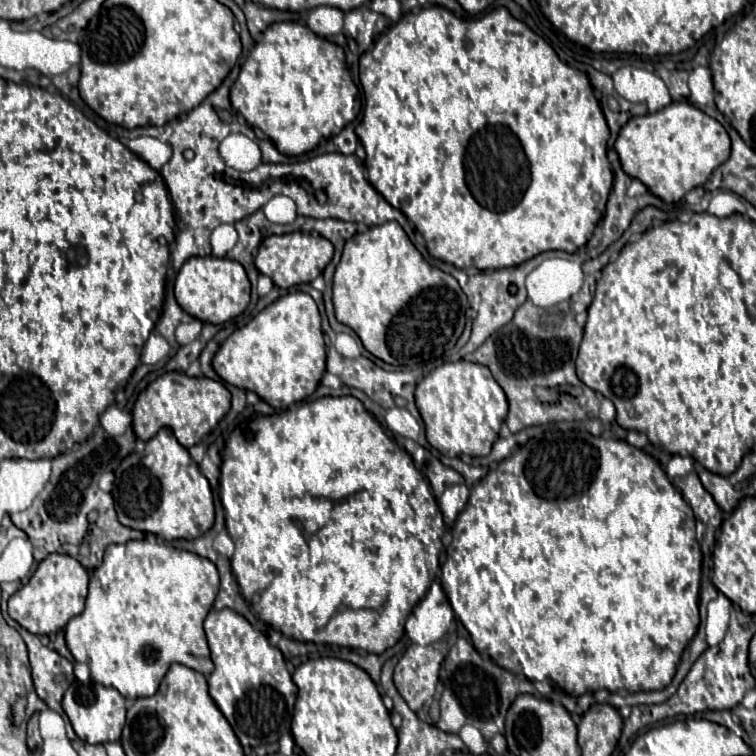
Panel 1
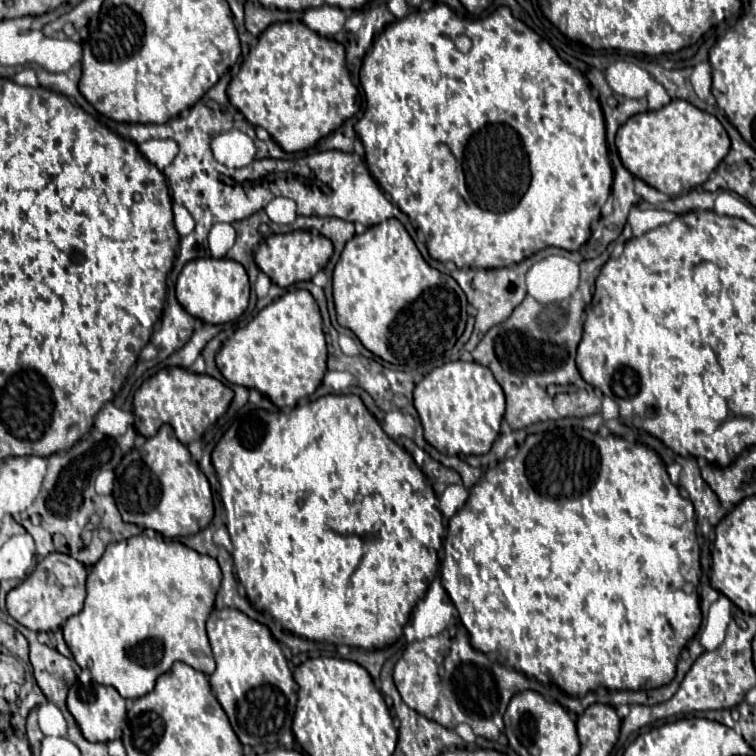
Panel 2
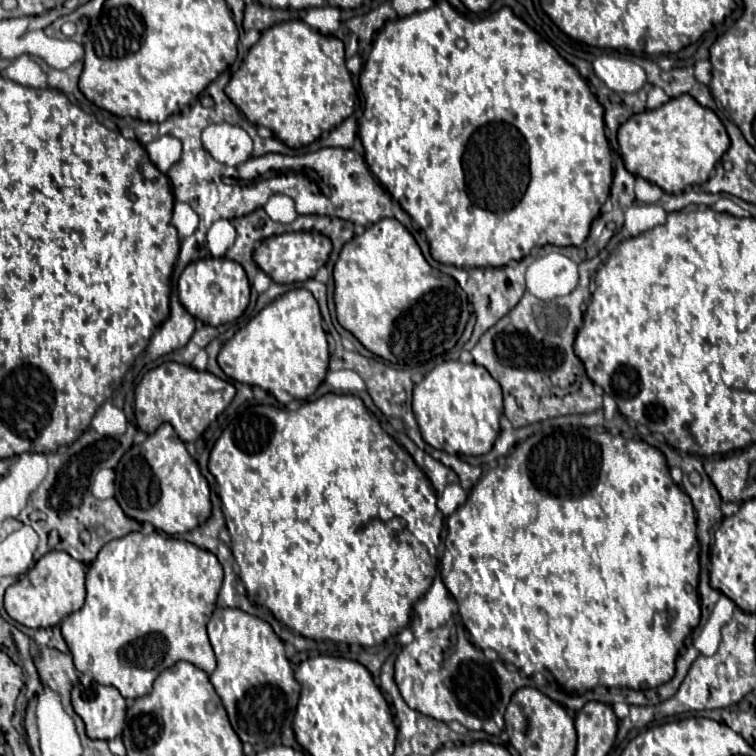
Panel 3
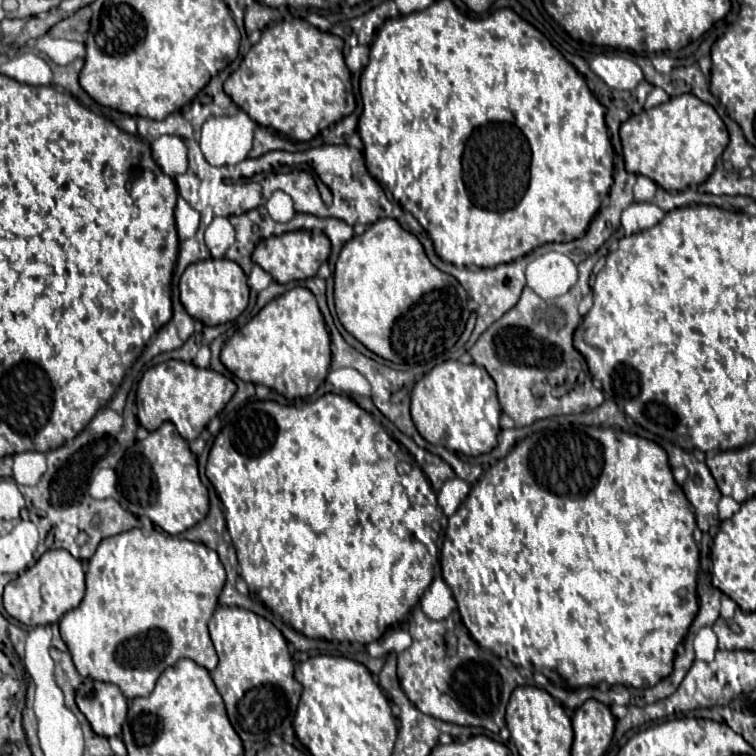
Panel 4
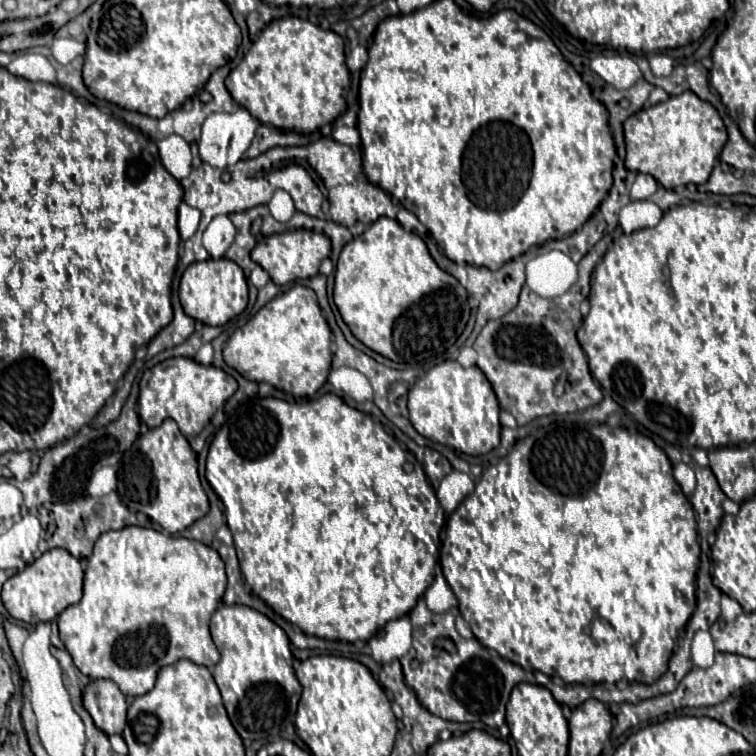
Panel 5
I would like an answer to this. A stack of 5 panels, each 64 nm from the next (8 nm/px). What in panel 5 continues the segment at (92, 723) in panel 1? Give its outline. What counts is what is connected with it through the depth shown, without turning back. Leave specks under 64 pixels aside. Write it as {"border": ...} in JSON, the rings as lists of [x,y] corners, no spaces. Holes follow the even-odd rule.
{"border":[[[92,680],[84,688],[84,706],[102,732],[122,734],[128,702],[112,680]]]}

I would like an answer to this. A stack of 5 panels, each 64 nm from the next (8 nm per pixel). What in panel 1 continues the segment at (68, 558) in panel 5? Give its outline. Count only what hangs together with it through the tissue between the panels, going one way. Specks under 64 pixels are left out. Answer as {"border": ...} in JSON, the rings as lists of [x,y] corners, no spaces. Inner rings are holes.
{"border":[[[48,554],[32,574],[32,578],[10,596],[10,618],[14,618],[22,628],[28,632],[42,636],[42,634],[56,634],[66,626],[66,622],[84,612],[84,602],[88,594],[88,570],[78,562],[72,560],[68,554]]]}

